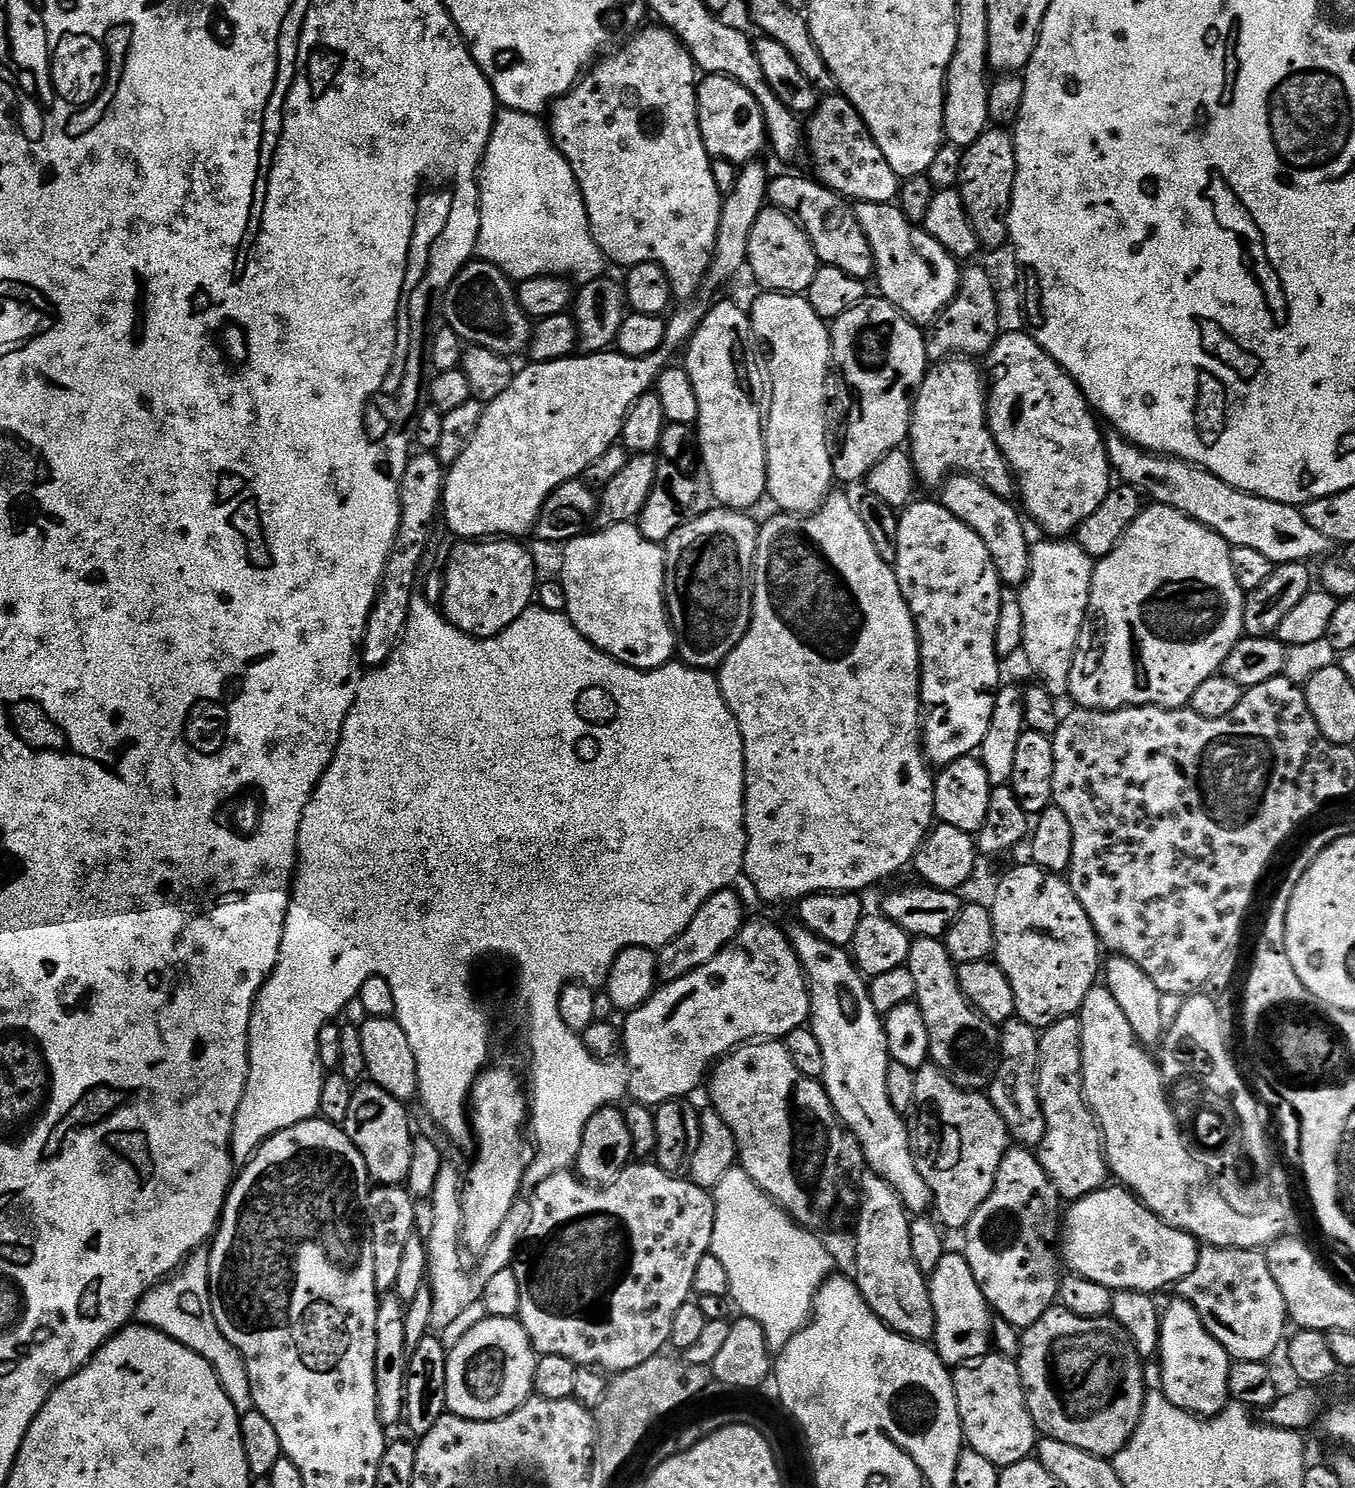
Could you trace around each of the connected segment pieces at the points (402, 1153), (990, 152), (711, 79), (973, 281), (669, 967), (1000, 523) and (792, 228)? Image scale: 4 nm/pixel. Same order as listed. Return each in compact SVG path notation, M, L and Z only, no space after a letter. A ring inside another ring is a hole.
M364 1082L353 1091L350 1110L346 1113L344 1132L354 1142L368 1167L368 1175L377 1185L403 1185L410 1174L410 1158L414 1158L414 1131L405 1101L394 1098L382 1086Z
M989 127L974 146L963 149L964 157L960 163L960 197L974 226L974 234L978 234L981 245L988 250L1009 243L1008 215L1016 177L1016 147L1012 137L1013 133L1003 127Z
M705 75L696 85L698 122L709 156L737 166L753 163L769 143L763 110L750 90L729 76Z
M974 265L963 269L955 297L944 307L944 313L934 321L934 326L927 329L924 345L929 361L987 357L988 351L996 345L997 338L1002 335L998 322L999 302L994 281L983 265Z
M736 890L714 894L694 914L694 922L686 926L686 930L677 940L672 940L664 948L659 949L656 961L658 962L658 977L661 981L677 980L710 962L717 954L728 945L740 932L740 927L746 922L744 904Z
M953 474L949 476L948 479L944 481L942 487L939 489L938 495L940 495L938 496L939 503L943 504L946 510L950 510L950 514L954 514L954 518L958 518L962 522L966 522L966 526L970 526L970 530L974 530L974 534L978 534L978 538L982 538L982 542L986 542L986 550L990 550L990 558L998 570L1001 585L1019 586L1021 584L1024 584L1026 582L1026 578L1030 574L1030 554L1032 553L1032 550L1030 547L1030 539L1028 540L1027 534L1024 533L1024 524L1022 521L1020 521L1021 513L1018 511L1018 508L1018 513L1016 513L1016 508L1014 506L1015 503L1003 500L1003 498L1001 498L998 494L991 492L991 490L989 490L981 480L977 480L975 476L965 476L963 474Z
M766 206L750 230L750 250L747 267L752 268L761 289L769 292L786 292L789 294L807 293L810 282L818 267L816 251L803 227L781 208Z

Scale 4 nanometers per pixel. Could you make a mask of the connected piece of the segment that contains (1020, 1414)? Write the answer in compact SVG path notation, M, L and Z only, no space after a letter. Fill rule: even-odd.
M989 1354L977 1360L971 1360L961 1364L952 1372L952 1381L958 1398L960 1421L964 1427L967 1447L974 1449L978 1454L982 1454L982 1458L990 1458L990 1462L994 1462L996 1467L1001 1470L1010 1467L1011 1464L1029 1459L1035 1453L1038 1443L1036 1424L1032 1421L1028 1403L1024 1397L1019 1363L1013 1357Z

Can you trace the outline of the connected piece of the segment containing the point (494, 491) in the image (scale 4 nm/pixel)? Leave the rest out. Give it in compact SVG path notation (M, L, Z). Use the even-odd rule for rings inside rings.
M697 295L695 298L681 303L667 317L666 323L668 329L664 335L663 350L644 356L643 358L634 358L633 356L623 356L619 350L607 350L605 352L594 353L592 355L573 354L566 360L555 360L554 362L546 362L545 364L529 363L528 368L524 368L515 373L512 377L512 385L506 390L502 390L502 394L498 394L498 398L487 401L484 404L484 413L482 414L482 422L478 422L478 430L474 430L474 438L470 442L470 446L466 446L466 450L462 450L462 458L458 458L447 469L444 478L444 498L442 501L442 520L448 523L448 528L454 535L460 536L461 541L482 540L485 538L524 538L524 536L533 531L536 526L536 520L540 516L542 506L546 502L546 498L550 498L550 494L558 486L562 486L566 482L583 477L584 472L594 462L594 458L602 458L602 454L606 454L606 450L610 450L610 446L617 443L621 439L624 431L624 423L628 417L628 413L632 411L632 407L638 402L638 398L642 398L646 393L653 391L656 380L665 368L669 367L667 352L676 352L685 347L688 341L692 339L692 335L698 331L700 324L706 318L708 309L712 307L713 297Z

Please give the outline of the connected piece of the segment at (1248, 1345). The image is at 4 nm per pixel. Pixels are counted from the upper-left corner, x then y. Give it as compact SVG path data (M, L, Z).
M1201 1247L1198 1264L1180 1280L1178 1290L1179 1299L1188 1300L1196 1307L1202 1318L1202 1326L1210 1330L1233 1361L1267 1361L1268 1356L1275 1354L1279 1344L1281 1347L1286 1336L1284 1327L1290 1324L1287 1304L1270 1274L1263 1251L1254 1248Z

